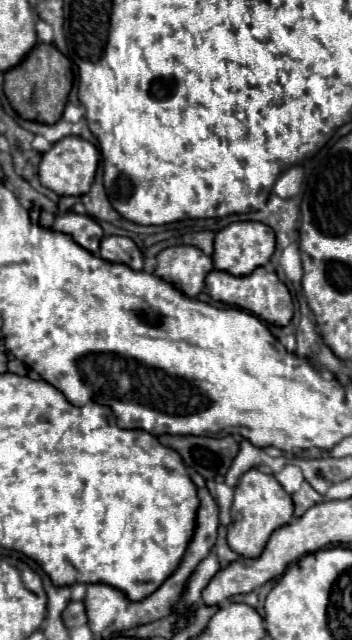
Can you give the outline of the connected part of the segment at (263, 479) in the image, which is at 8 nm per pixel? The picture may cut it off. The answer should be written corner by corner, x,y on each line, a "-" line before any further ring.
258,468
248,470
236,484
236,494
232,504
232,522
228,526
230,548
244,558
260,556
270,534
276,528
288,524
292,520
292,512
294,512
294,506
292,506
290,494
282,488
282,484
272,474
264,474

